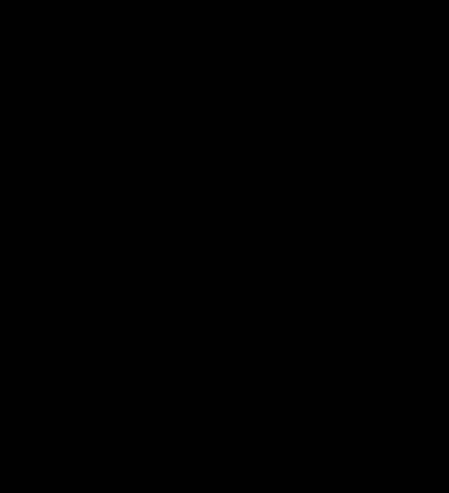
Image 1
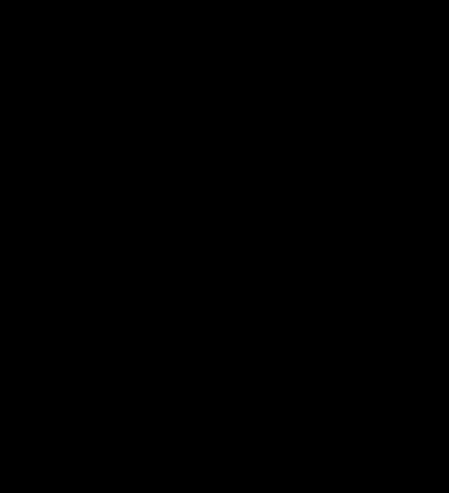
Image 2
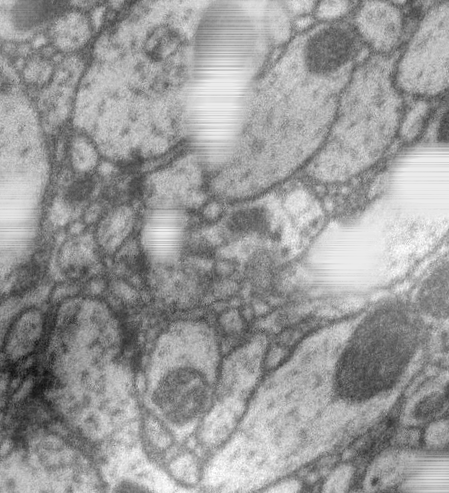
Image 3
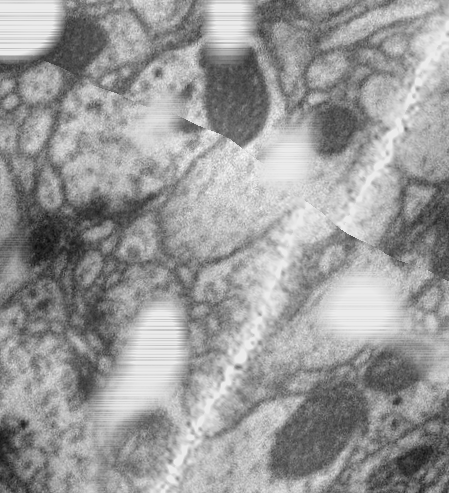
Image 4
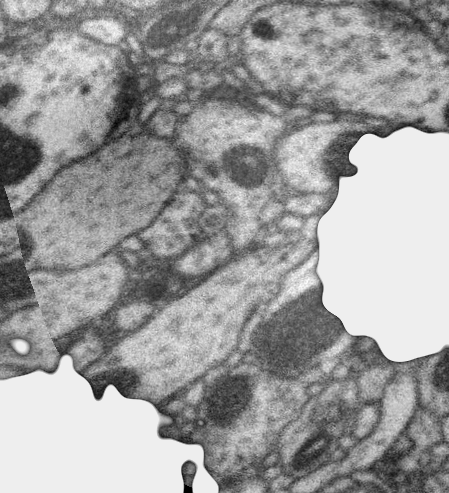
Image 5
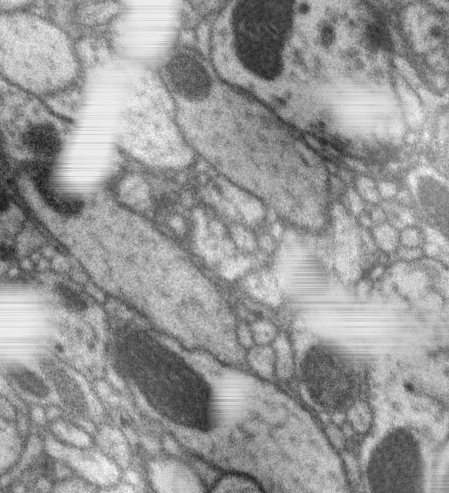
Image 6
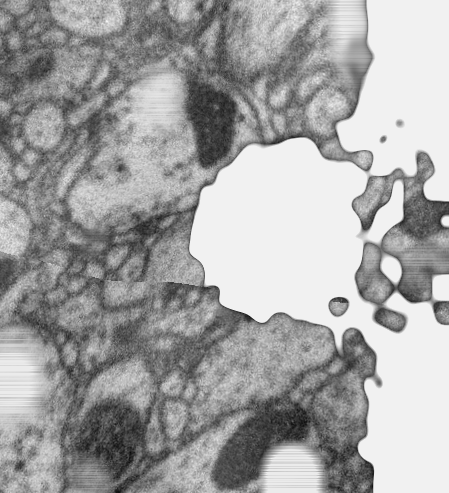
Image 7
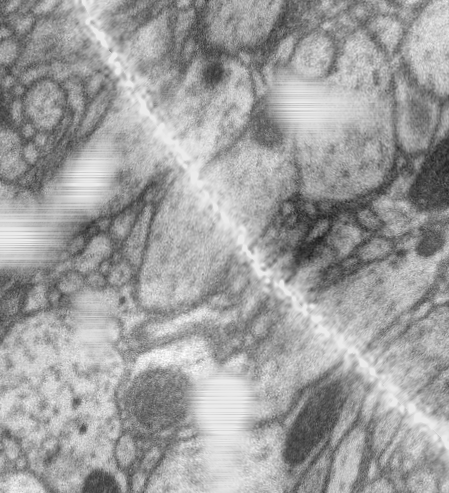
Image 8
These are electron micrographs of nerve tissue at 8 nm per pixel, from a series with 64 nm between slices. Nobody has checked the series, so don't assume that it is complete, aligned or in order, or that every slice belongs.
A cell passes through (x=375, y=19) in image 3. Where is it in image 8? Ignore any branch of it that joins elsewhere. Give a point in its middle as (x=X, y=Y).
(x=311, y=59)

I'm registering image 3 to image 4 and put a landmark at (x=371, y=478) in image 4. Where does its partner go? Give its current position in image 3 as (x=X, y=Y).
(x=421, y=402)

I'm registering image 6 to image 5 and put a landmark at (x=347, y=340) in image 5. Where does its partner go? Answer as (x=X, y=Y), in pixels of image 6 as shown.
(x=151, y=422)

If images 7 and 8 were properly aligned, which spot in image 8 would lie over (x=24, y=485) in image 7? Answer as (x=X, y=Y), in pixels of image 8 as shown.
(x=88, y=438)

